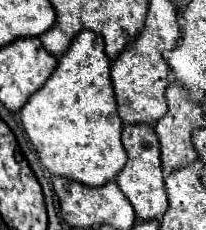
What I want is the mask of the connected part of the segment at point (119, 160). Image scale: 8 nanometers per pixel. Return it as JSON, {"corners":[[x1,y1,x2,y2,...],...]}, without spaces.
{"corners":[[81,32,73,38,65,56,45,86,33,100,21,108,21,124,37,150,39,162,51,176,63,176,85,186,103,186,113,182,127,162,121,144,121,120,113,96,109,58,103,50,103,38,95,32]]}

